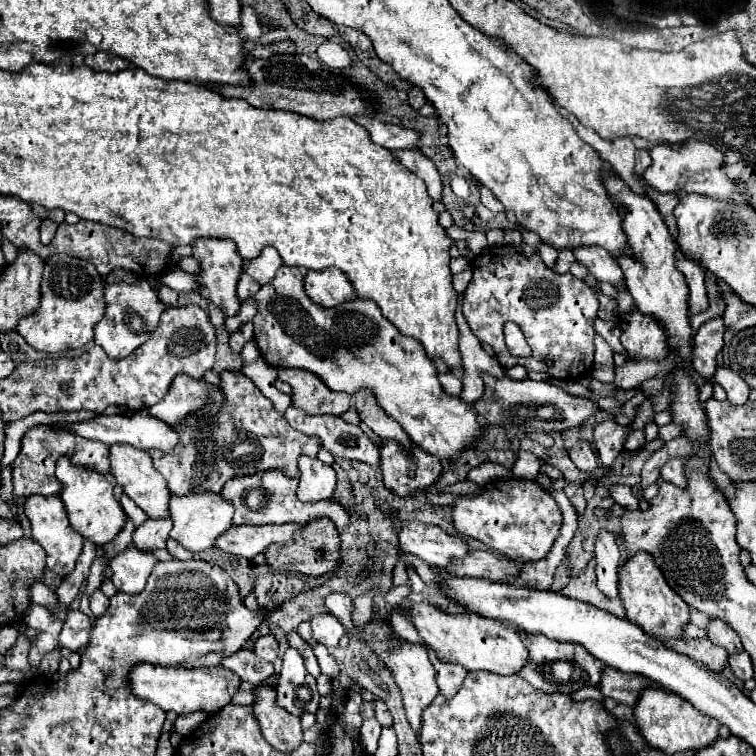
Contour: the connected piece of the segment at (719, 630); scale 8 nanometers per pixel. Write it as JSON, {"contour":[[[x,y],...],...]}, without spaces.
{"contour":[[[711,619],[709,627],[707,627],[707,633],[709,633],[709,639],[711,639],[715,645],[725,647],[729,655],[743,651],[743,645],[741,645],[739,635],[737,635],[727,623],[723,623],[723,621],[719,621],[719,619]]]}

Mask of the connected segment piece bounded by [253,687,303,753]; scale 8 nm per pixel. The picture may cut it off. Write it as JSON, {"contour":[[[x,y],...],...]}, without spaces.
{"contour":[[[255,689],[257,701],[253,705],[255,717],[261,725],[265,739],[281,753],[291,753],[303,741],[303,729],[299,717],[287,713],[275,703],[275,689]]]}

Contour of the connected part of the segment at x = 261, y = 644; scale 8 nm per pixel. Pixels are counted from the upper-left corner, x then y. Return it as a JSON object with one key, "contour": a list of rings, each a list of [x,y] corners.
{"contour":[[[261,635],[255,639],[255,645],[253,645],[253,651],[265,659],[265,661],[275,661],[277,655],[279,655],[279,643],[273,635]]]}

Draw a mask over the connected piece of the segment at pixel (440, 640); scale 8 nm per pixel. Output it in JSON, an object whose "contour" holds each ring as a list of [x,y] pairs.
{"contour":[[[411,603],[409,609],[393,605],[391,609],[409,615],[419,635],[433,647],[437,657],[445,663],[459,663],[467,671],[485,669],[497,675],[515,675],[529,663],[529,649],[521,639],[523,631],[517,627],[507,627],[501,621],[493,621],[475,613],[449,615],[427,603]]]}

